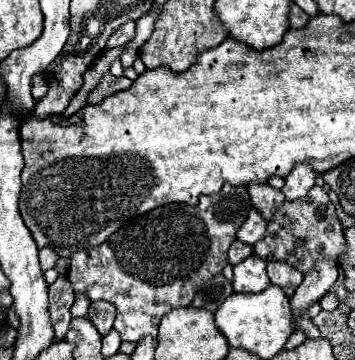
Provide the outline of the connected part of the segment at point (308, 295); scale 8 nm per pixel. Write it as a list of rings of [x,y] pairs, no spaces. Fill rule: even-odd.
[[[322,261],[316,265],[316,269],[312,273],[304,275],[304,281],[296,289],[296,293],[290,297],[290,307],[292,307],[294,319],[296,319],[296,329],[304,331],[304,335],[308,339],[318,339],[320,331],[312,323],[312,319],[306,315],[306,311],[310,305],[320,301],[330,291],[336,277],[338,277],[336,263],[334,261]]]

